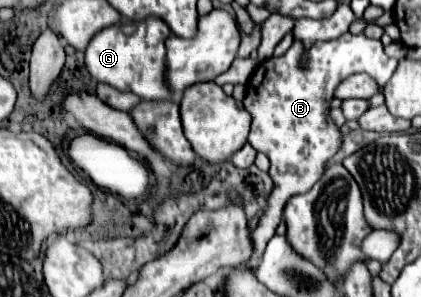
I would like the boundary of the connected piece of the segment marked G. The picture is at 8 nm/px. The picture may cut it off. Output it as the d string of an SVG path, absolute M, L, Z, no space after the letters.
M144 18L140 22L122 20L120 24L106 26L90 40L86 48L86 68L96 82L108 84L116 90L128 90L138 94L142 100L170 100L162 86L162 62L164 62L164 40L170 36L170 28L160 18Z

